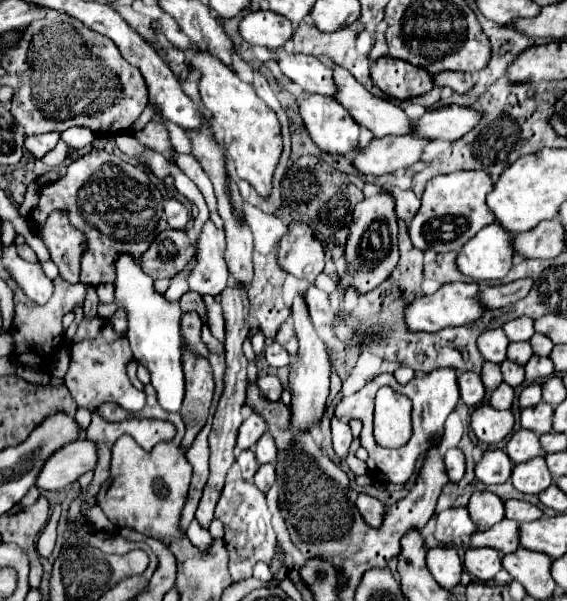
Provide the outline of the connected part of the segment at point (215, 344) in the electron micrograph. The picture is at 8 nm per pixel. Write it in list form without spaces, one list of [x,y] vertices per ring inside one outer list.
[[[207,324],[203,326],[203,334],[201,334],[201,340],[207,344],[207,350],[211,350],[213,354],[223,354],[223,344],[211,336],[211,332],[209,332]]]

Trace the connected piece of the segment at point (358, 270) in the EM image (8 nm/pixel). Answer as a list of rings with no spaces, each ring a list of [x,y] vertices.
[[[377,192],[373,198],[365,198],[355,206],[353,222],[349,226],[349,236],[345,244],[345,260],[347,270],[339,276],[339,288],[355,288],[359,294],[367,294],[375,286],[387,280],[387,276],[395,270],[399,262],[397,252],[397,216],[395,216],[395,200],[385,192]]]

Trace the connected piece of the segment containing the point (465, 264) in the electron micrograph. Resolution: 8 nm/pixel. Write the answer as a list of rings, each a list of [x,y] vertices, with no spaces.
[[[489,224],[475,238],[471,238],[463,250],[457,252],[455,266],[463,276],[481,280],[501,280],[511,268],[511,234],[501,226]]]

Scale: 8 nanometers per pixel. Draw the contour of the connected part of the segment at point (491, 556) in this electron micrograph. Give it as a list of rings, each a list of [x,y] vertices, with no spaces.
[[[471,548],[465,550],[465,560],[463,560],[467,572],[481,580],[489,582],[495,578],[495,574],[501,570],[501,558],[495,548]]]

